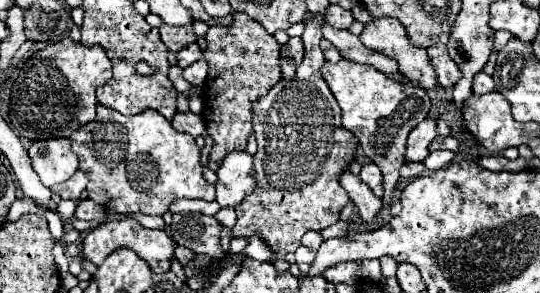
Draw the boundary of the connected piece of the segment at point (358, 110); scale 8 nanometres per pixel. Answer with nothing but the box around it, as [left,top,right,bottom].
[321,58,431,208]

